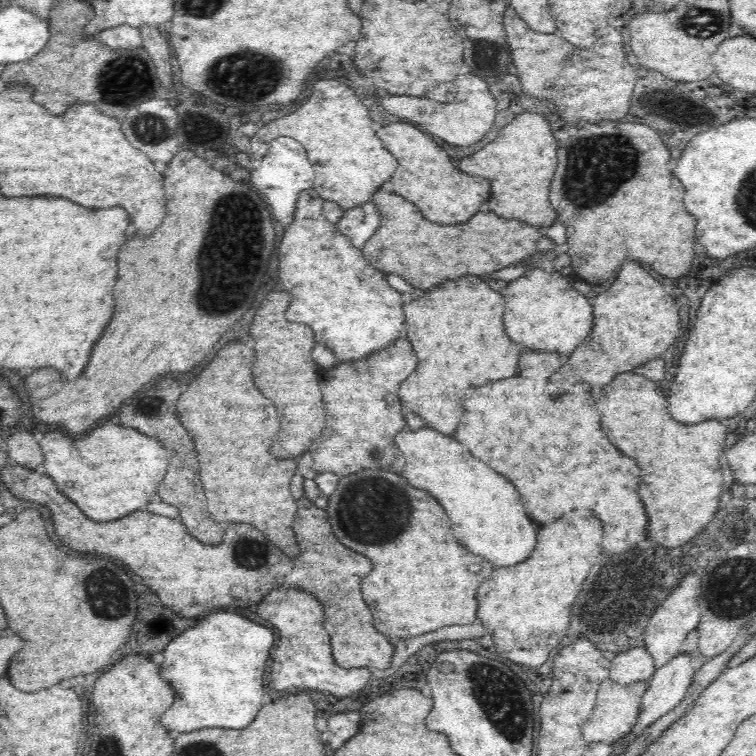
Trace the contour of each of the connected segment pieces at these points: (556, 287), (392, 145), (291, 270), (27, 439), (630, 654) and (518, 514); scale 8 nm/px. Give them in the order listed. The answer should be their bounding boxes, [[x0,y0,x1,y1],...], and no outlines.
[[500,266,594,354],[378,122,490,224],[278,187,404,362],[6,428,44,469],[609,647,656,685],[396,428,538,568]]

